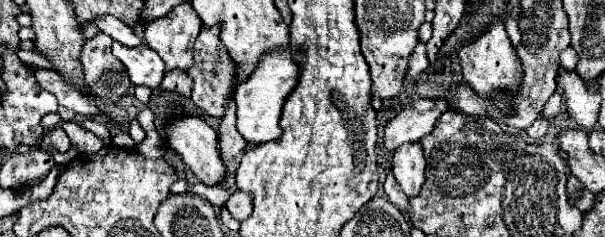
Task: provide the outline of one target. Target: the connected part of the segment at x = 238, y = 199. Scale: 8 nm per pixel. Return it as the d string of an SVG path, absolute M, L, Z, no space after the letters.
M235 191L235 193L229 197L229 201L227 201L225 207L229 209L229 213L231 213L237 221L245 221L245 219L251 215L253 201L251 201L251 195L249 195L249 193L245 193L245 191Z

